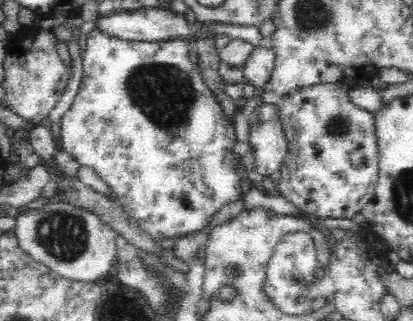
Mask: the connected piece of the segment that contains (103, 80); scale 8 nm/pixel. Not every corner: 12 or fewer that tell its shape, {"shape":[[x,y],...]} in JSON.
{"shape":[[93,28],[59,121],[157,243],[237,195],[186,41]]}

